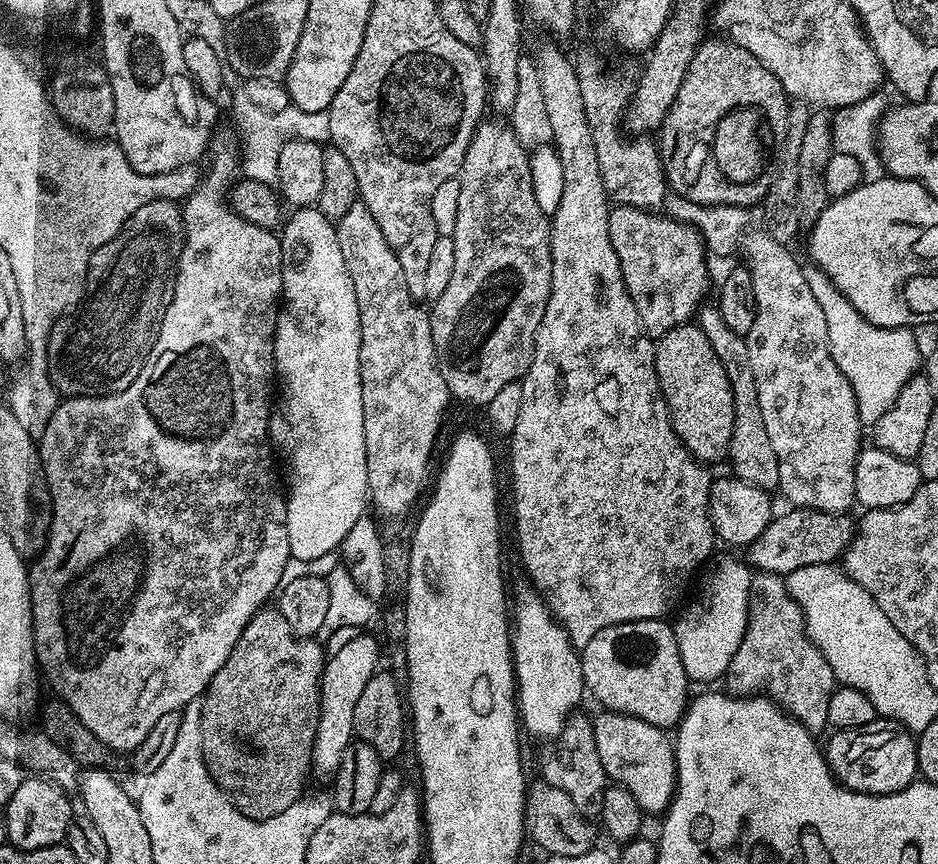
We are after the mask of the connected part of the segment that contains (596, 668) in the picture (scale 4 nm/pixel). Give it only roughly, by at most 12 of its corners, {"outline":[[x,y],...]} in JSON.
{"outline":[[671,623],[598,630],[580,652],[601,709],[672,730],[690,681]]}

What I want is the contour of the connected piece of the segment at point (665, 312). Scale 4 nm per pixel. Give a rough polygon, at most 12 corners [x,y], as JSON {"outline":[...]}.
{"outline":[[609,211],[610,242],[644,333],[705,303],[700,233],[659,211]]}

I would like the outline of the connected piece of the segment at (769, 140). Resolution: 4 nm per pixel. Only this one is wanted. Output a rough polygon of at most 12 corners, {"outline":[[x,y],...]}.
{"outline":[[705,39],[658,129],[671,191],[764,201],[782,82]]}

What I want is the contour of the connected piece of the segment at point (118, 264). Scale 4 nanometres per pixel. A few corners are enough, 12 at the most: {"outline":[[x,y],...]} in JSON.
{"outline":[[146,202],[48,335],[65,397],[138,378],[174,298],[184,214]]}

